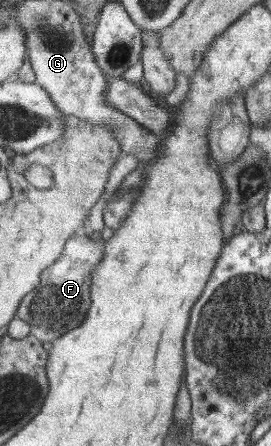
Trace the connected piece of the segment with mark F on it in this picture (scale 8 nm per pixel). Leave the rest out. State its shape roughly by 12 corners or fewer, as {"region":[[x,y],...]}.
{"region":[[78,232],[16,317],[52,343],[84,323],[104,245]]}

